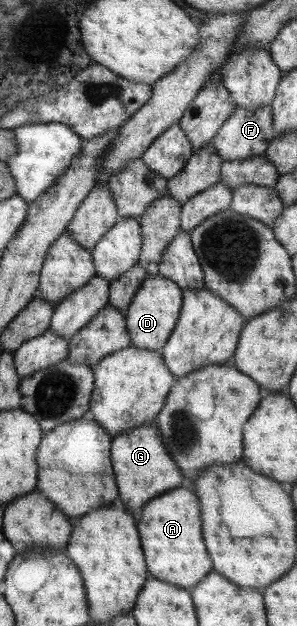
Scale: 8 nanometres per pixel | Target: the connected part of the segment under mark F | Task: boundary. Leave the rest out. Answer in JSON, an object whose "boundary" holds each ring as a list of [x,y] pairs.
{"boundary":[[[270,104],[253,109],[234,106],[210,143],[222,161],[253,159],[253,156],[264,155],[267,144],[274,138],[275,131],[272,125]]]}

